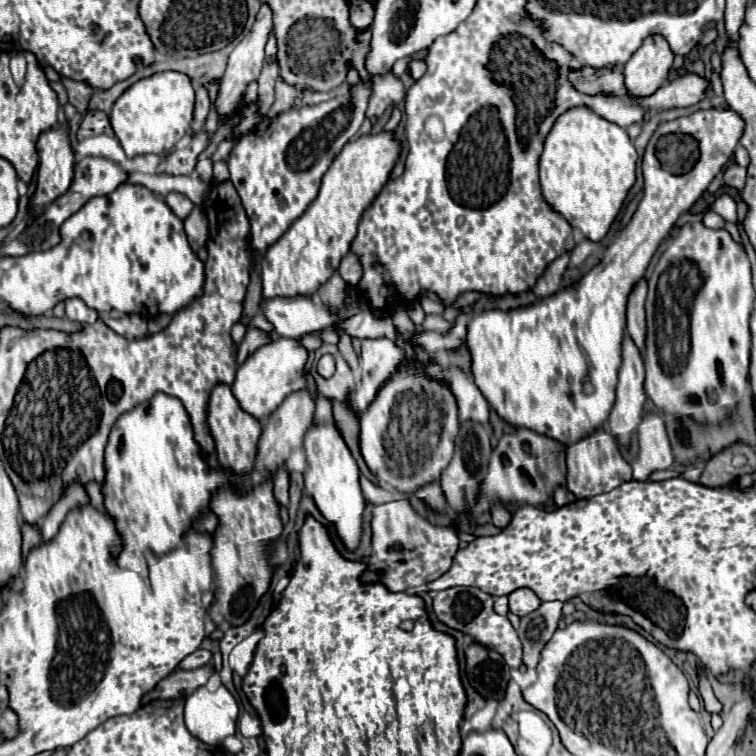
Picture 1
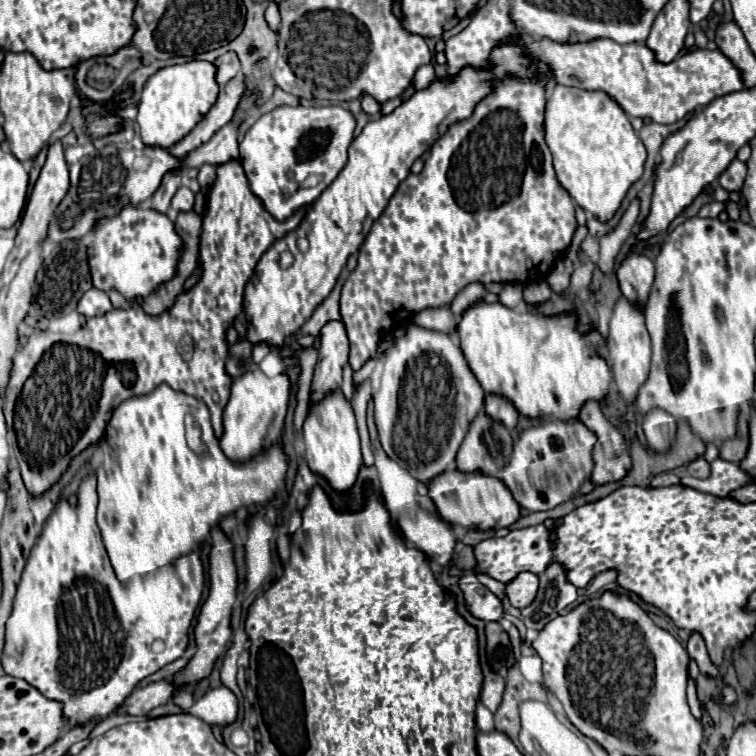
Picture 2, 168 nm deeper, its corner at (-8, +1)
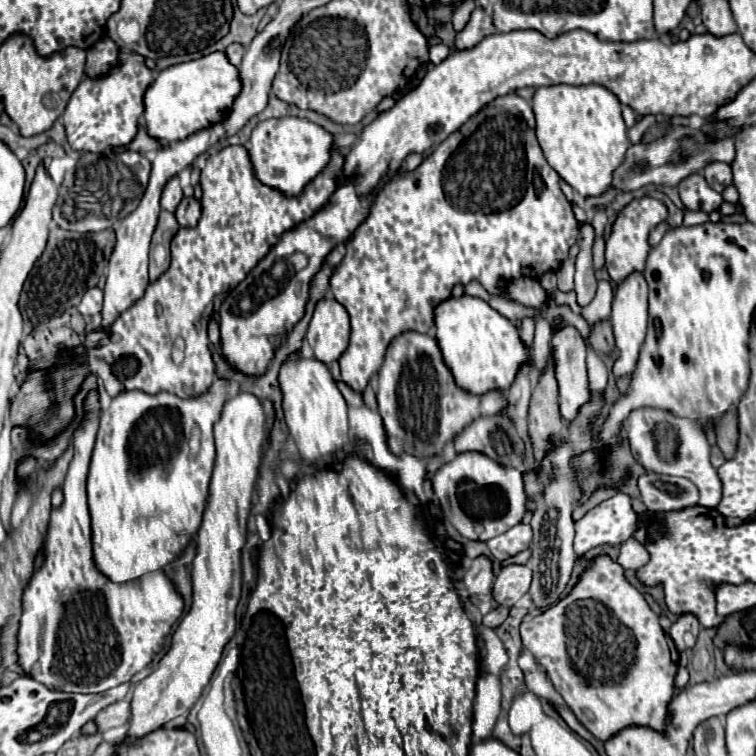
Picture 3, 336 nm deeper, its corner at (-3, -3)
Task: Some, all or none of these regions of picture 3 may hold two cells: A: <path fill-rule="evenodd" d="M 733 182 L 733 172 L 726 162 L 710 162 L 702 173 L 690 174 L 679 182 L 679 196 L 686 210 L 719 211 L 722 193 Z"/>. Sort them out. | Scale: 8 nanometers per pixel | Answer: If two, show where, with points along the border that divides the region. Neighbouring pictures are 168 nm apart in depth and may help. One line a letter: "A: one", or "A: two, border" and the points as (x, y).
A: two, border (702, 172), (706, 183), (712, 189), (721, 193)

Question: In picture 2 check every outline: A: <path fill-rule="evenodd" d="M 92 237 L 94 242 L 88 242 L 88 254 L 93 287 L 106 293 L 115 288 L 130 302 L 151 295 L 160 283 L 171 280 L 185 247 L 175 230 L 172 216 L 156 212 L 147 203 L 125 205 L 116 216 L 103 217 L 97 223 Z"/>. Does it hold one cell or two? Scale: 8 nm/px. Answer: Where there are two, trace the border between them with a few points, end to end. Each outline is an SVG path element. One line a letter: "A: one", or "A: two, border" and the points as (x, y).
A: one

